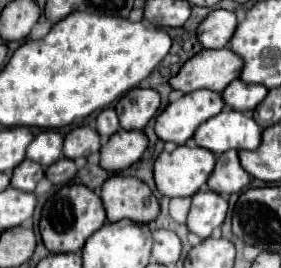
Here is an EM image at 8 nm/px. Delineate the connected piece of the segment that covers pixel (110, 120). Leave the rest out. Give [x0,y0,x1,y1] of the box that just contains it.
[96,108,120,140]

